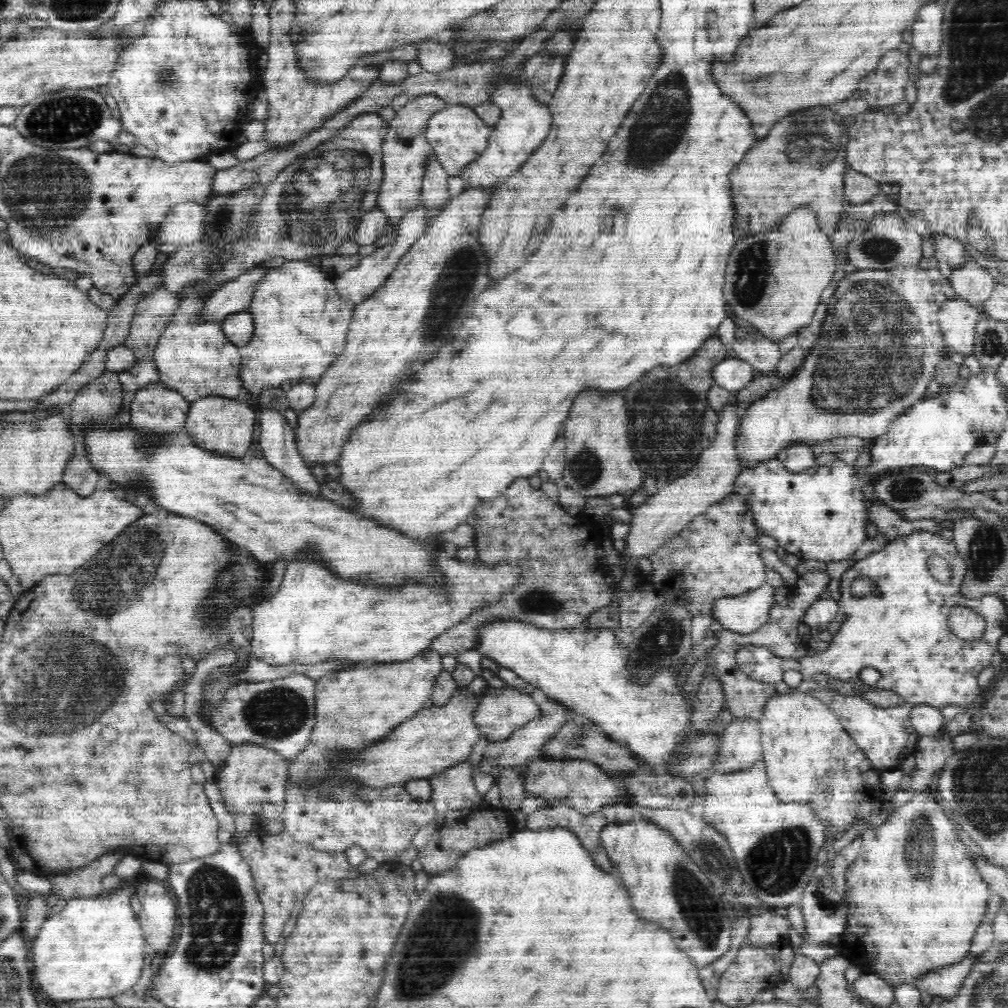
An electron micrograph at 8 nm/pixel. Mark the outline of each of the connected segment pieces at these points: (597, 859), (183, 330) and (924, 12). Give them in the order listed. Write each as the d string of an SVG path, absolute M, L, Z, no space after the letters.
M568 803L540 807L526 818L525 828L528 830L542 830L554 827L568 829L574 833L592 860L608 874L615 874L615 866L602 846L600 833L608 825L601 813L581 814Z
M184 289L177 294L178 308L157 342L153 361L159 374L158 384L178 391L194 402L202 397L244 399L248 396L241 379L241 350L226 340L220 322L202 320L198 312L214 289Z
M930 2L918 12L918 20L912 26L912 46L921 56L932 57L941 50L943 5Z

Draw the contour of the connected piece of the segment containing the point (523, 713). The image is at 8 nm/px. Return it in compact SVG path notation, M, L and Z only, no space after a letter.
M490 687L481 698L478 708L474 711L473 722L480 727L481 740L484 743L504 742L513 732L524 724L532 722L540 716L540 706L529 693L524 693L515 687Z

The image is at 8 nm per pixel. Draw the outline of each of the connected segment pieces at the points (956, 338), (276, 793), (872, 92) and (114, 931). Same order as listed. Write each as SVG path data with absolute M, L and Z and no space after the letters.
M947 298L938 311L939 328L947 346L962 356L973 354L976 324L982 315L981 308L964 299Z
M252 744L233 746L226 764L218 771L215 778L225 806L233 817L260 816L263 806L268 803L280 807L284 803L290 761L266 747Z
M898 49L890 50L877 68L858 86L861 98L868 101L870 109L894 106L905 100L904 89L909 81L909 56Z
M132 890L108 892L104 897L73 898L58 911L48 915L42 922L36 942L32 948L34 974L42 990L54 1000L90 1000L90 998L108 998L122 994L132 988L144 968L144 934L136 913L132 910L130 898Z

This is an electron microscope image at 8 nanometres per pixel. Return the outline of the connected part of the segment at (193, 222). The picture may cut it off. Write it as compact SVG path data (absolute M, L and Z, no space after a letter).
M182 202L174 205L157 225L156 238L152 241L156 244L178 245L200 241L205 214L204 204Z

